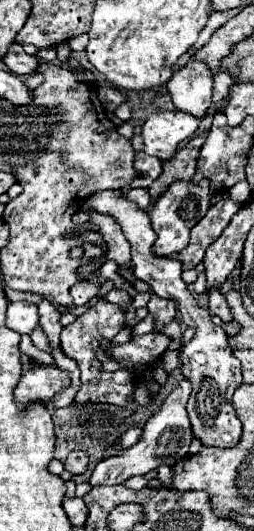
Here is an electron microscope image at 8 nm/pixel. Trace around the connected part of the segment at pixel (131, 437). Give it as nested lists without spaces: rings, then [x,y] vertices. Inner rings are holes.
[[[131,427],[121,439],[119,439],[119,443],[121,443],[121,447],[123,449],[127,449],[127,447],[131,447],[131,445],[135,445],[137,441],[139,441],[139,437],[141,437],[141,433],[143,433],[143,429],[141,427]]]

